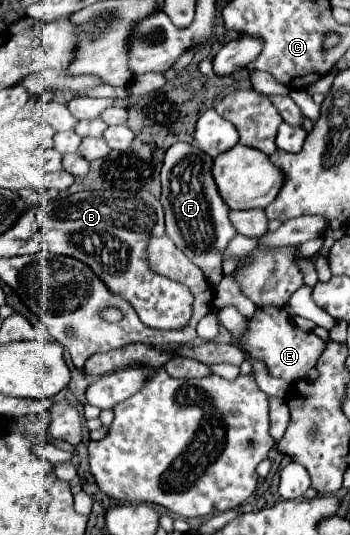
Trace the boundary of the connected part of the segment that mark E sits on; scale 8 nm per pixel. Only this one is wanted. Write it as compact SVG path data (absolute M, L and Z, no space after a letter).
M262 307L262 309L256 309L256 315L248 321L248 331L242 337L242 345L254 359L264 361L268 365L270 375L282 377L288 383L294 383L298 379L304 379L306 373L316 365L324 349L324 339L294 327L284 307L282 309Z

